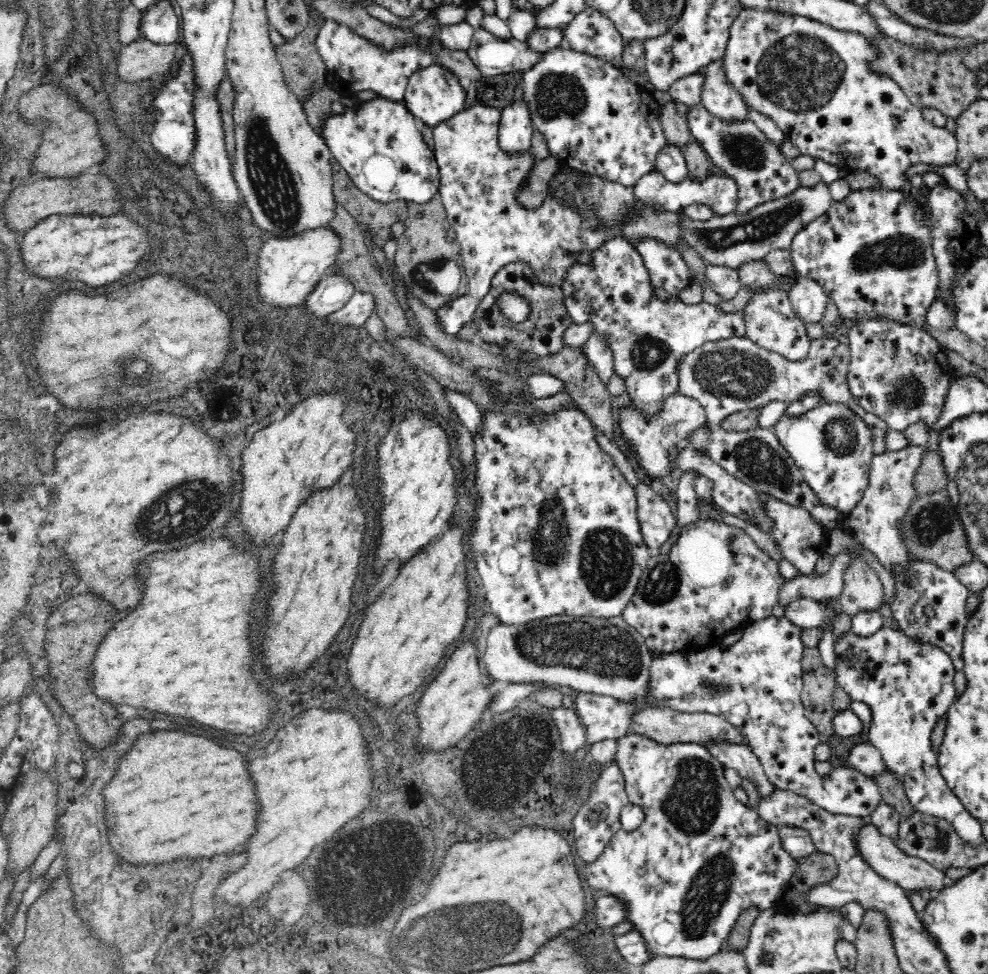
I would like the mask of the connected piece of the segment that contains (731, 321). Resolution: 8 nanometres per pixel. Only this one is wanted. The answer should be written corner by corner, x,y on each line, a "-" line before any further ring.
616,238
598,253
594,253
593,261
595,267
580,265
571,270
571,275
567,278
568,284
562,289
566,295
566,307
576,323
591,318
595,322
596,331
607,330
611,334
611,345
614,346
616,355
615,373
625,380
630,397
635,402
643,403
643,406
653,407
669,391
677,390
676,381
673,380
674,366
684,352
690,352
706,341
747,336
746,310
724,310
721,304
716,306
704,301
698,304
682,302
682,308
662,306
662,300
653,298
651,280
639,256
623,238

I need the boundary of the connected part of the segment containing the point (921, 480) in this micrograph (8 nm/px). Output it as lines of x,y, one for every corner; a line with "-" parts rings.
934,443
931,450
927,452
927,456
923,458
923,464
920,465
915,482
918,487
918,496
930,490
942,490
948,484
944,457
937,443

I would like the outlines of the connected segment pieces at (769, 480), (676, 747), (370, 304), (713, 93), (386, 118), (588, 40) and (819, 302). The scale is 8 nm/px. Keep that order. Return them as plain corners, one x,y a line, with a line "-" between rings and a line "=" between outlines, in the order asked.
758,426
744,431
720,429
706,433
698,430
691,438
691,444
692,448
700,444
709,444
709,452
714,462
723,466
734,478
755,488
763,496
806,510
811,516
821,520
826,529
831,530
836,524
836,518
840,513
818,506
817,499
805,481
803,472
792,455
782,446
772,428
=
639,733
618,739
617,745
618,751
614,759
617,761
620,769
622,769
622,773
624,773
625,788
629,796
629,802
642,807
645,819
642,826
639,826
636,830
615,832
606,849
594,862
587,863
583,874
587,877
587,882
591,887
607,891
608,893
619,894
620,898
623,896
628,907
627,920
634,924
634,928
643,932
644,938
647,938
646,942
653,950
654,956
682,954
691,955
692,958
706,958
710,954
714,954
722,942
726,943
727,934
730,932
730,928
732,928
732,924
734,924
734,920
736,920
736,916
738,916
738,912
742,908
752,906
753,904
759,907
760,910
766,910
766,908
773,906
784,886
798,872
799,861
794,859
782,847
778,828
769,825
759,813
756,813
754,809
749,809
734,797
734,790
726,781
725,766
718,758
712,755
712,751
708,751
707,746
694,742
661,744
=
356,291
344,307
328,316
328,320
330,323
342,322
362,329
364,322
370,318
370,314
377,312
377,309
378,301
374,293
=
720,61
712,62
704,68
710,73
707,78
706,89
703,90
704,108
718,120
724,123
743,123
749,120
749,112
744,101
736,96
732,88
725,84
720,74
=
382,97
330,117
325,140
335,160
368,197
378,202
426,204
438,196
442,178
435,151
424,141
417,120
407,105
=
587,7
566,26
565,44
575,51
621,62
626,40
600,11
=
802,277
788,296
796,317
802,322
816,324
822,320
829,301
817,282

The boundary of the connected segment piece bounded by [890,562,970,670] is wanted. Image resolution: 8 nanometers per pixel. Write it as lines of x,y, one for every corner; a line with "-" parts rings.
932,562
918,564
916,567
919,571
919,588
904,589
901,588
900,581
897,582
897,597
890,602
893,616
904,630
931,639
931,642
952,657
956,670
963,670
963,642
968,622
964,608
970,590
953,571

